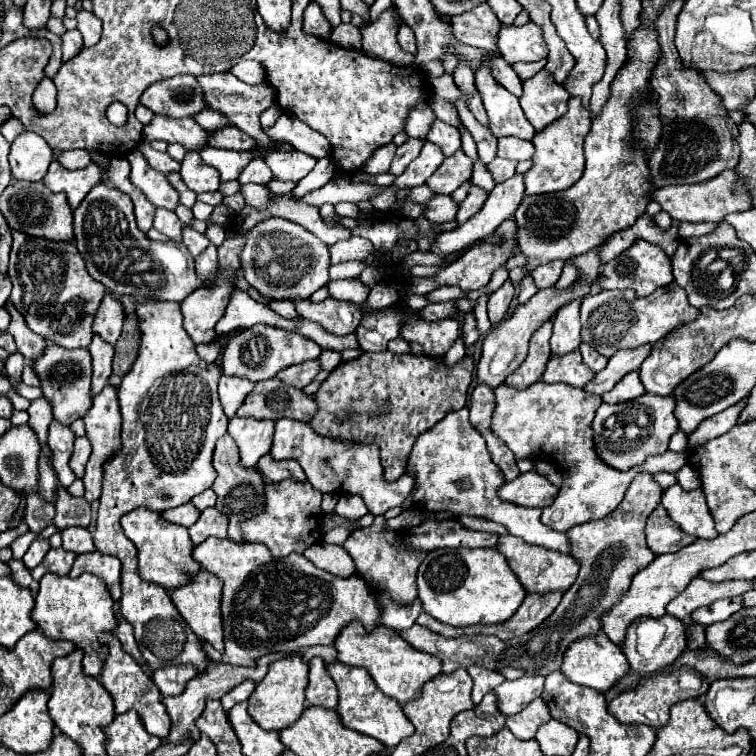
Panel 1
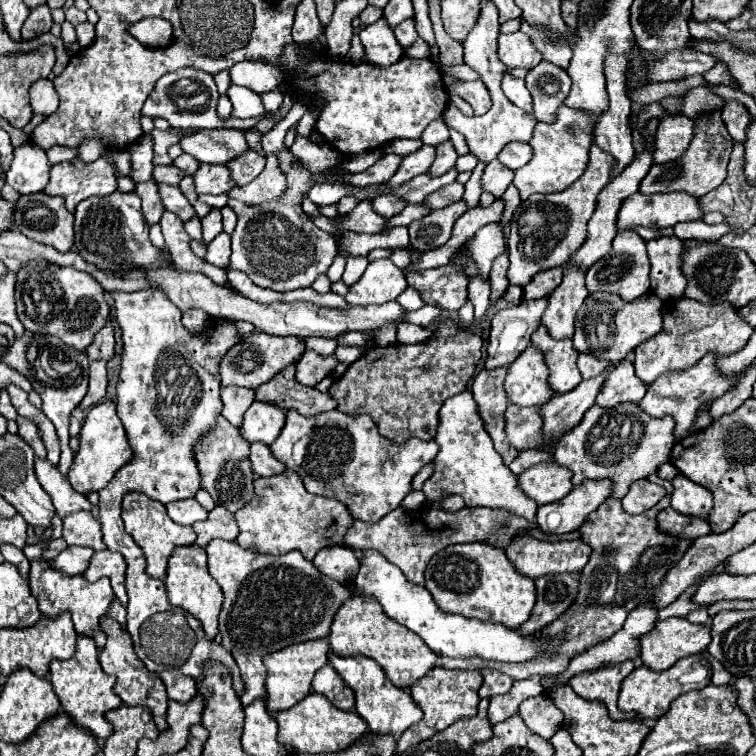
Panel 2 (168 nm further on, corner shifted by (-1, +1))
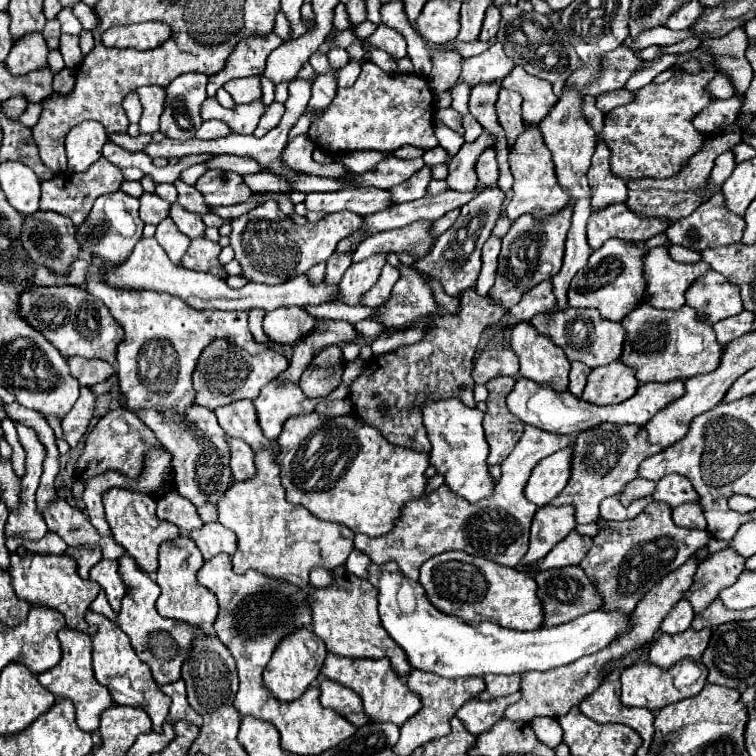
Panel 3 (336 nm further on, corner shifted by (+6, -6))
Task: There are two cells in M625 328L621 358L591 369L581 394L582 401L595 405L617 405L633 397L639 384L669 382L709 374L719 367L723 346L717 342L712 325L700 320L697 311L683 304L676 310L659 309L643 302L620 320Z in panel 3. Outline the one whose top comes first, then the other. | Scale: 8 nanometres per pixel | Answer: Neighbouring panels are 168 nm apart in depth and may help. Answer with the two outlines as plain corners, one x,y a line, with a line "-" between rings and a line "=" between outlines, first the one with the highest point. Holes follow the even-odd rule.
643,302
629,311
625,318
620,320
621,326
625,328
625,342
620,361
626,366
633,367
638,383
669,382
676,379
688,379
701,374
709,374
719,367
723,346
717,342
712,325
700,320
697,311
683,304
676,310
659,309
652,307
650,303
=
620,360
612,361
591,369
580,399
600,406
617,405
633,397
639,384
633,367

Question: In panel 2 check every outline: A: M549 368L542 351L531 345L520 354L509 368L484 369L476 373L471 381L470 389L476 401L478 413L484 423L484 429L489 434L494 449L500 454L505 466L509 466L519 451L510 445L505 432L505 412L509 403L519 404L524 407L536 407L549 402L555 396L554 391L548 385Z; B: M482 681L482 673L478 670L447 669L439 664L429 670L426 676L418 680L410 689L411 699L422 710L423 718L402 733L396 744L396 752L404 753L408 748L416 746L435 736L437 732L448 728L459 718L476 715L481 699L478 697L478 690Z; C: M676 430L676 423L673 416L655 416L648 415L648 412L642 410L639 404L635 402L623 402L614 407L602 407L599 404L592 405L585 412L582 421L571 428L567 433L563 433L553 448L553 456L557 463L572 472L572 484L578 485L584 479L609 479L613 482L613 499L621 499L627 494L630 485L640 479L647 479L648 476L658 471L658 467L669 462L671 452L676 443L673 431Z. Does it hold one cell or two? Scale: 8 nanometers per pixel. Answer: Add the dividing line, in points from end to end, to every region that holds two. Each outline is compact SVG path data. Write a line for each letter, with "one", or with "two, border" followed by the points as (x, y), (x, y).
A: two, border (507, 368), (503, 387), (509, 402)
B: one
C: one

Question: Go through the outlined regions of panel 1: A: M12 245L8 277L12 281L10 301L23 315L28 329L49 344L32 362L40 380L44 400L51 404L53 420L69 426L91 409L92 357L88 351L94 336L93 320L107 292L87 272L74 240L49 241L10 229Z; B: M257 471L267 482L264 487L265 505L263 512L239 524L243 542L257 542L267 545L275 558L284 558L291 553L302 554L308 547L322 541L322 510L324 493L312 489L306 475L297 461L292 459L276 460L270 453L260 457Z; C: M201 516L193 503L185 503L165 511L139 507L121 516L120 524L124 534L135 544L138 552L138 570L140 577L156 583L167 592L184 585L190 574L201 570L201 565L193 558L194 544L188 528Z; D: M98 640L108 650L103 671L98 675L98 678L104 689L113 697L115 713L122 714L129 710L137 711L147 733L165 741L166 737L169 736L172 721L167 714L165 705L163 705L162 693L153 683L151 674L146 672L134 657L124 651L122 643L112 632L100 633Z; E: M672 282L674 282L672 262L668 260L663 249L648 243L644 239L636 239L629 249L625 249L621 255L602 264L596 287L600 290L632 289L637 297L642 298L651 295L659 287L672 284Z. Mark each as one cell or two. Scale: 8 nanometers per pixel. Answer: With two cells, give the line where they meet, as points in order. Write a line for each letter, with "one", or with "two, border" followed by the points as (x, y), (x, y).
A: two, border (49, 343), (56, 343), (67, 348), (87, 348)
B: two, border (305, 480), (290, 477), (277, 482), (271, 482)
C: two, border (161, 511), (160, 514), (165, 519), (187, 528)
D: one
E: one

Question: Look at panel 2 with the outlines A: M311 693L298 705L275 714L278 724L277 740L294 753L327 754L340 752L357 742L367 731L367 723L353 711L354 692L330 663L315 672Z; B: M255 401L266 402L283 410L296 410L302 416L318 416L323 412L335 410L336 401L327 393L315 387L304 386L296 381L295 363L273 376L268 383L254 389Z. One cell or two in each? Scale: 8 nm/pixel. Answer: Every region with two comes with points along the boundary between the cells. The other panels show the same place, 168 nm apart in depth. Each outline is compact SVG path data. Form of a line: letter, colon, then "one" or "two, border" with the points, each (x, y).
A: two, border (312, 692), (323, 695), (341, 709), (352, 711)
B: one

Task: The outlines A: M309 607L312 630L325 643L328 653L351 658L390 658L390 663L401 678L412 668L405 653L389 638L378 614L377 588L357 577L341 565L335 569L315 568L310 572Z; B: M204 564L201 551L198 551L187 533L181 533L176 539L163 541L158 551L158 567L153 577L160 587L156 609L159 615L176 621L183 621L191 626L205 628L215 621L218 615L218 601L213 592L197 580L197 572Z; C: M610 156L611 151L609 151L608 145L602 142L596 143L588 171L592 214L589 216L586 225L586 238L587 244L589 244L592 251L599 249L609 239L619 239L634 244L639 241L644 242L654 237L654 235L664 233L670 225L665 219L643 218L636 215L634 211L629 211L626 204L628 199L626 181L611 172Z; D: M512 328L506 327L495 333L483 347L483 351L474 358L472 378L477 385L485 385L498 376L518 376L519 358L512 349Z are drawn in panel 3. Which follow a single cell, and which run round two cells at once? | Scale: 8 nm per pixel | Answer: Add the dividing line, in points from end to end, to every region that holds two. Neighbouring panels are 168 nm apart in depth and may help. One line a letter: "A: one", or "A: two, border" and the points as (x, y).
A: two, border (332, 570), (331, 582), (326, 586), (310, 586)
B: one
C: two, border (625, 204), (618, 202), (592, 212)
D: one

